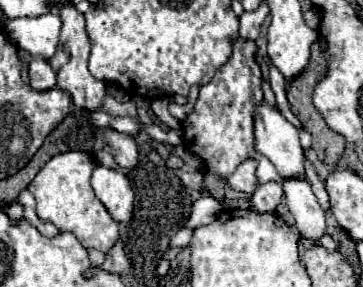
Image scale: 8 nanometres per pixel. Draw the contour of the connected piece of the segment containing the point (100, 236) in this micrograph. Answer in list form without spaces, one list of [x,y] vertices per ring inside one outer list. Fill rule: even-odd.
[[[86,152],[56,154],[28,184],[28,190],[36,198],[36,212],[42,220],[52,222],[60,232],[72,232],[84,248],[108,252],[118,242],[118,224],[112,220],[104,204],[94,196],[90,186],[90,176],[96,166],[96,158]]]

